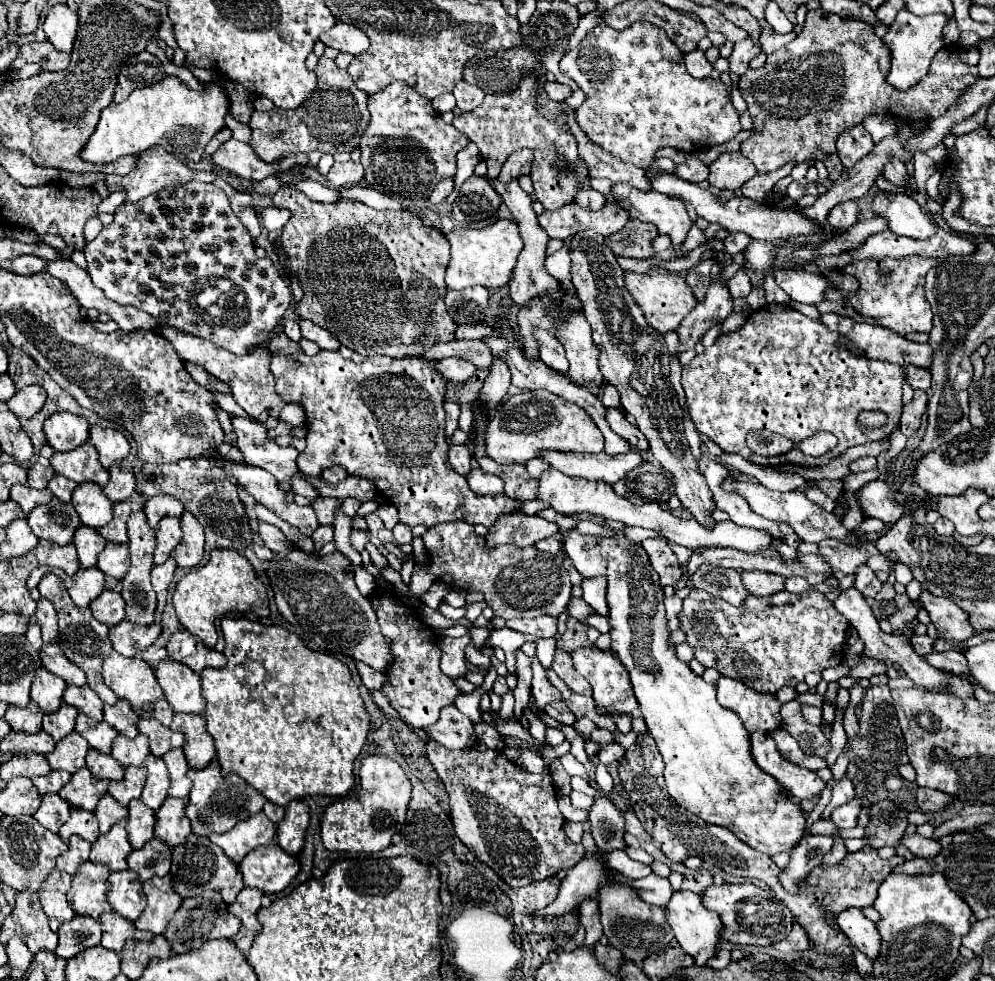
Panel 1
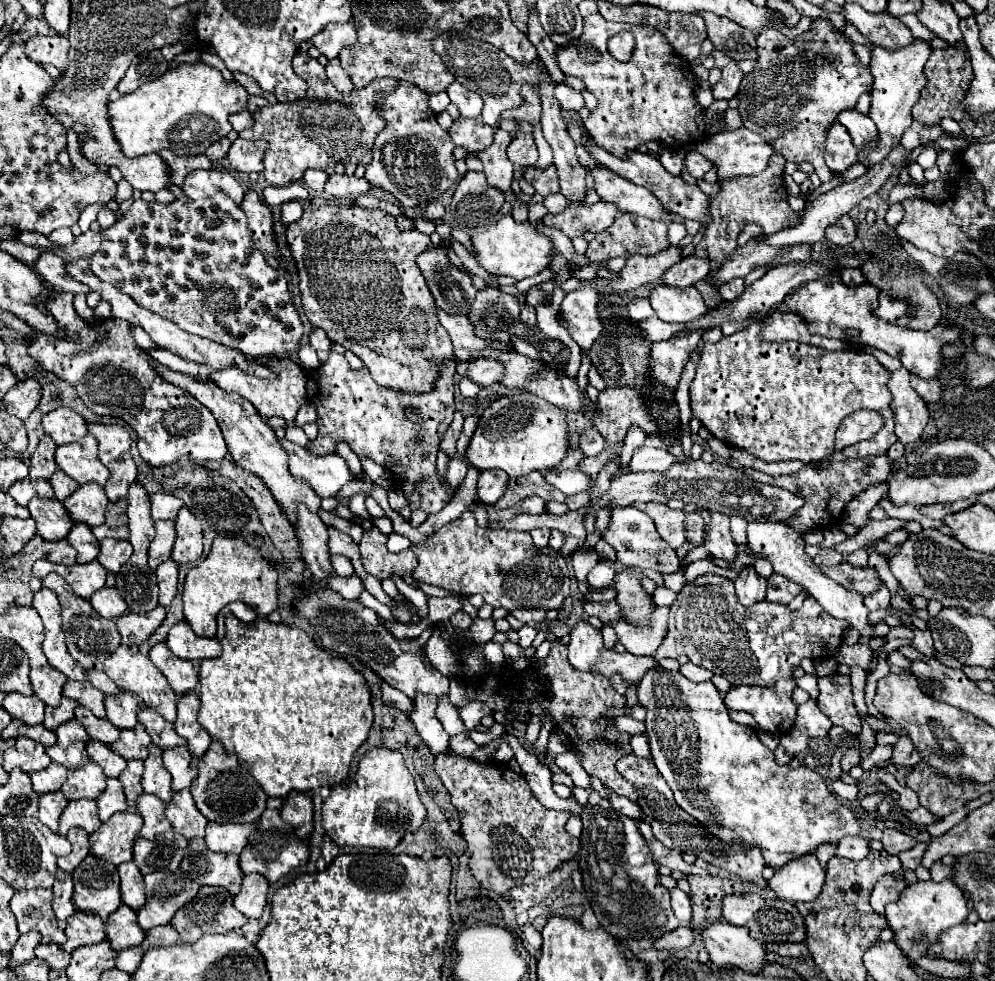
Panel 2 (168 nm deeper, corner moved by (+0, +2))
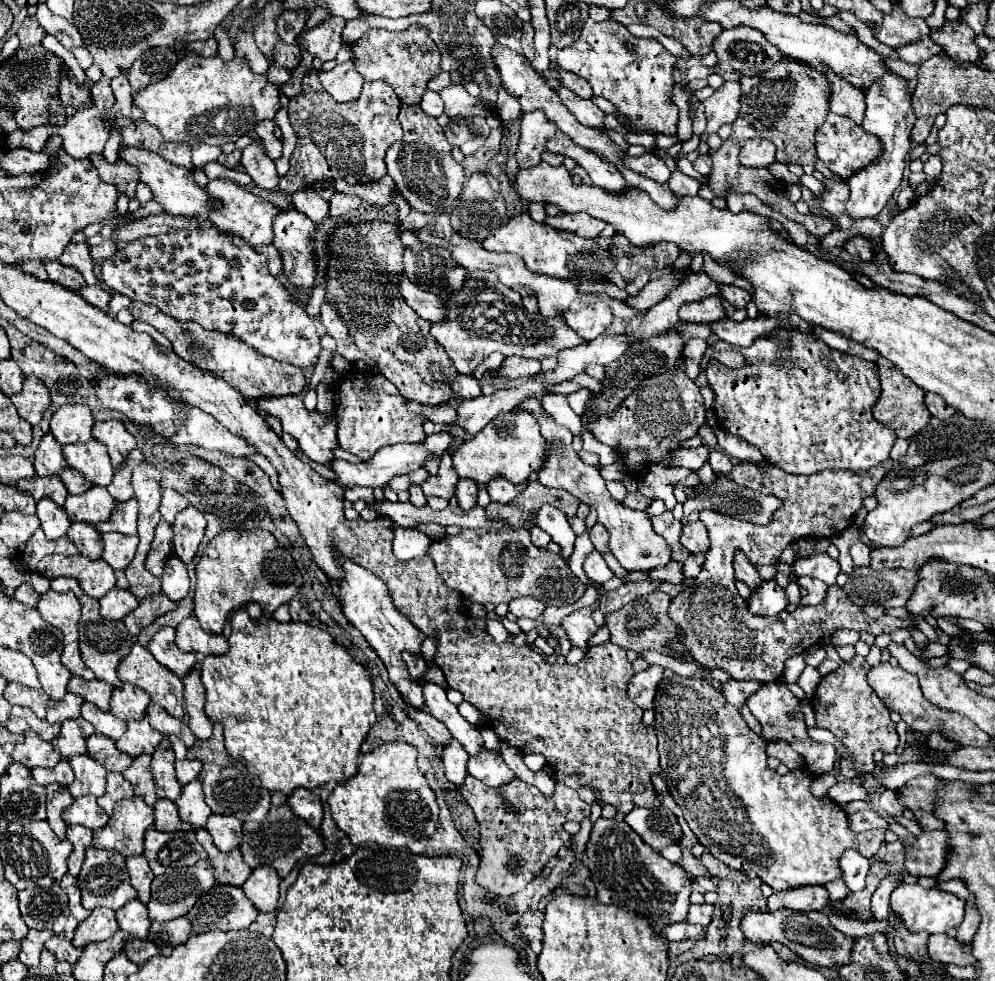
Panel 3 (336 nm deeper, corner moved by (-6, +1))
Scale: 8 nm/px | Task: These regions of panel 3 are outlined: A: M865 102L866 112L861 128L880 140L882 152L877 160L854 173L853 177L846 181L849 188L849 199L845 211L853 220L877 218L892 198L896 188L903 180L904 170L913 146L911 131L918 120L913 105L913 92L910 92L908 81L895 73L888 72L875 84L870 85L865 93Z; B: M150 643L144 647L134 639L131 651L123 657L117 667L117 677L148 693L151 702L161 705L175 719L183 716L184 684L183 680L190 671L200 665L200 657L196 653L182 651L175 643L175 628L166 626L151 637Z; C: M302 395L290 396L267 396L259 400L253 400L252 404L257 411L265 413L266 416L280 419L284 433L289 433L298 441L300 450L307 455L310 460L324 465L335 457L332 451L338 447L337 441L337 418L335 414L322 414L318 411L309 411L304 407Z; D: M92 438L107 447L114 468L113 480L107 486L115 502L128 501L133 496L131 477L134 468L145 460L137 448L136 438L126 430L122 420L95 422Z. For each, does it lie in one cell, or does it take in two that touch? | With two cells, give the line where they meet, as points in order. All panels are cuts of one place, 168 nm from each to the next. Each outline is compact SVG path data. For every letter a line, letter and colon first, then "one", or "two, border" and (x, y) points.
A: one
B: two, border (147, 647), (147, 650), (162, 665), (171, 672), (174, 672), (182, 680)
C: one
D: two, border (136, 448), (125, 458), (114, 469)

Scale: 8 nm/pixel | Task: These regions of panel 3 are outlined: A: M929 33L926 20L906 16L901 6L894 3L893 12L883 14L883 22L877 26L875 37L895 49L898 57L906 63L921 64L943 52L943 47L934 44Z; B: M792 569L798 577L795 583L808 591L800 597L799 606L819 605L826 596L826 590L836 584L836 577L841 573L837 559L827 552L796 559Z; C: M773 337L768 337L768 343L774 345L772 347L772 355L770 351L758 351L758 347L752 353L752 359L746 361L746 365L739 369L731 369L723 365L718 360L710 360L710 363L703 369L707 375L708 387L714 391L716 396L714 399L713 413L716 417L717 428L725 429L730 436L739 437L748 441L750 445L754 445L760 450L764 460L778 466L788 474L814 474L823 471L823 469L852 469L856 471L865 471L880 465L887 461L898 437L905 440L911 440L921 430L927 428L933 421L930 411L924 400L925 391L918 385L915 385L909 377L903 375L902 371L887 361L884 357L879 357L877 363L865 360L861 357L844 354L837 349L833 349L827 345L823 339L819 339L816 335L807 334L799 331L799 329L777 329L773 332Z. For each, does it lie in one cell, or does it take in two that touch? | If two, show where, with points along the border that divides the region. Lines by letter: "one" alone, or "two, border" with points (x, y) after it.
A: two, border (928, 35), (923, 35), (915, 41), (902, 44), (895, 50)
B: two, border (798, 577), (800, 575), (813, 576), (822, 580), (828, 586)
C: two, border (877, 363), (880, 389), (872, 413), (898, 436)

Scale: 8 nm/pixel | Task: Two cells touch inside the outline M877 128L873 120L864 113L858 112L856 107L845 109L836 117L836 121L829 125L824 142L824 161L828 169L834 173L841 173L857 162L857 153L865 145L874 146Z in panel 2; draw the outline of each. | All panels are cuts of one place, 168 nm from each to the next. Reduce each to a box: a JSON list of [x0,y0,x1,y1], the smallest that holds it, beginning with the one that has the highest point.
[[836,107,877,149],[824,121,858,174]]

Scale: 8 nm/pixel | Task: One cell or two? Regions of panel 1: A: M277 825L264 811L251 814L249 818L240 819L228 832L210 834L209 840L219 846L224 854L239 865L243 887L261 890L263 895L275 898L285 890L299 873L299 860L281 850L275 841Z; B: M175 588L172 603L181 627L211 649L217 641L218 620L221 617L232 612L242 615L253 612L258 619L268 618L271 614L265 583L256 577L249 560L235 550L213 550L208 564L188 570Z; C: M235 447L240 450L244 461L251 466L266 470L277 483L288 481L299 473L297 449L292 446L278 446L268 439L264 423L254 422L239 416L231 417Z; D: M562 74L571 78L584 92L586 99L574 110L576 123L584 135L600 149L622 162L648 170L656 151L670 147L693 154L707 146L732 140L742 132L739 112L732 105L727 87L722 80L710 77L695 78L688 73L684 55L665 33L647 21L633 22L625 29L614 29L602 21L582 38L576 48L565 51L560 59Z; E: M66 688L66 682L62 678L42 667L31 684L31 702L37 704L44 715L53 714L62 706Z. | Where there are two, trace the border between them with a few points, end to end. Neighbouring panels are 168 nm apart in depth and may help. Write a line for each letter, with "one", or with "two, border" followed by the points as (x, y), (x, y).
A: two, border (274, 841), (256, 846), (239, 864)
B: one
C: one
D: one
E: one

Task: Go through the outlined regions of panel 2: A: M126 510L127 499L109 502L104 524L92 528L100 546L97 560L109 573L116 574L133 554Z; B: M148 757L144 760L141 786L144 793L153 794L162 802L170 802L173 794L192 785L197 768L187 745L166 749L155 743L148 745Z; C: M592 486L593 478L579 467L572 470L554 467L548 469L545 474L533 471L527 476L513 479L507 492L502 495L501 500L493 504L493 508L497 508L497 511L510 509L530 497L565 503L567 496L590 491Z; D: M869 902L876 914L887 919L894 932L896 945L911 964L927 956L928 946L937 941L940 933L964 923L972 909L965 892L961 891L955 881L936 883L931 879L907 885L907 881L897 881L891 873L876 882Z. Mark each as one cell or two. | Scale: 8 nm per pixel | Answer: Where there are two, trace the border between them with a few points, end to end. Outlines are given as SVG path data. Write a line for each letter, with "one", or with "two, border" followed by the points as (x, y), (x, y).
A: two, border (128, 539), (107, 536), (99, 541)
B: two, border (163, 749), (161, 754), (162, 765), (170, 777), (170, 787), (174, 793)
C: two, border (543, 474), (542, 477), (546, 482), (566, 496)
D: two, border (906, 884), (898, 893), (896, 900), (889, 902), (884, 907), (885, 916)

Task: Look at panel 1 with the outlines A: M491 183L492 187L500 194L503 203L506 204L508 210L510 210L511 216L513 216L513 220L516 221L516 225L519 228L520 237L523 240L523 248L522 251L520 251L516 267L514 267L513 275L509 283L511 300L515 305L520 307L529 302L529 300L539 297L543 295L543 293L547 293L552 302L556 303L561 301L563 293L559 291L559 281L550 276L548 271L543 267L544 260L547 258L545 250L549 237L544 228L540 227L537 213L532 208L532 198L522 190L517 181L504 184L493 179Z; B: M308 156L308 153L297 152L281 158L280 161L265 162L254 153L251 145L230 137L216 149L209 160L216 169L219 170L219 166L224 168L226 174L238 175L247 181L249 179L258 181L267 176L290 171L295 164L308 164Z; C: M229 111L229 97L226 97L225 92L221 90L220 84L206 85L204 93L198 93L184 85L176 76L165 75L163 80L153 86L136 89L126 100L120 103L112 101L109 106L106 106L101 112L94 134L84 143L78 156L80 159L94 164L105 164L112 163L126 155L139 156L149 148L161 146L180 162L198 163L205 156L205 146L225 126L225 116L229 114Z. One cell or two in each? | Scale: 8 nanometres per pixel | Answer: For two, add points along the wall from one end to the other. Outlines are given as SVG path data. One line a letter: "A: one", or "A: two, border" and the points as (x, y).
A: one
B: one
C: one

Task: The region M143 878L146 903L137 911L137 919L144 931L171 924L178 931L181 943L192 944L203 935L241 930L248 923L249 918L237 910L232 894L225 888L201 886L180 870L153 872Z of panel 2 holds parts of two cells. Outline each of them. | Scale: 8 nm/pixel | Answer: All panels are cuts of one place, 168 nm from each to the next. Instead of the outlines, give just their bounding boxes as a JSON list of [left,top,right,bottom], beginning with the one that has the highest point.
[[137,870,200,931],[171,886,248,944]]

